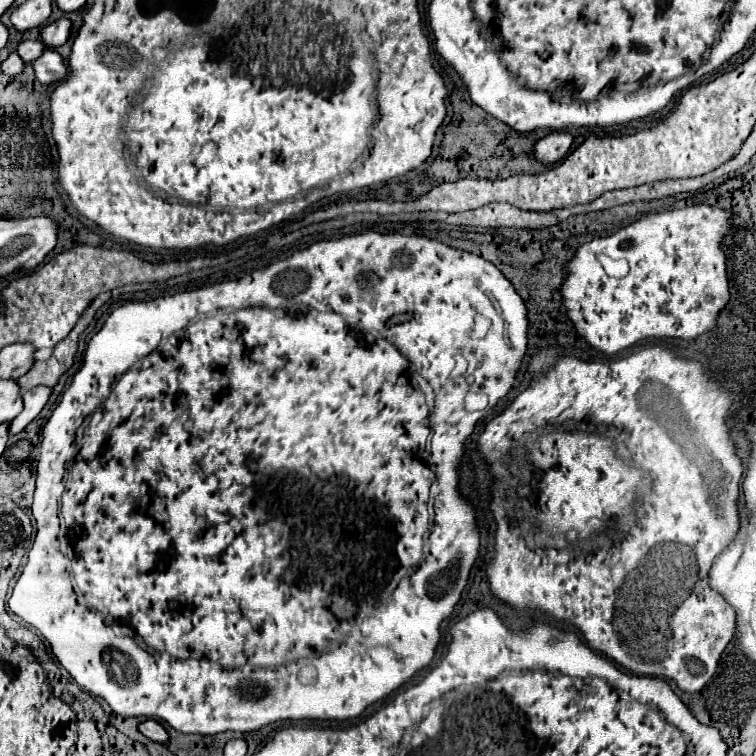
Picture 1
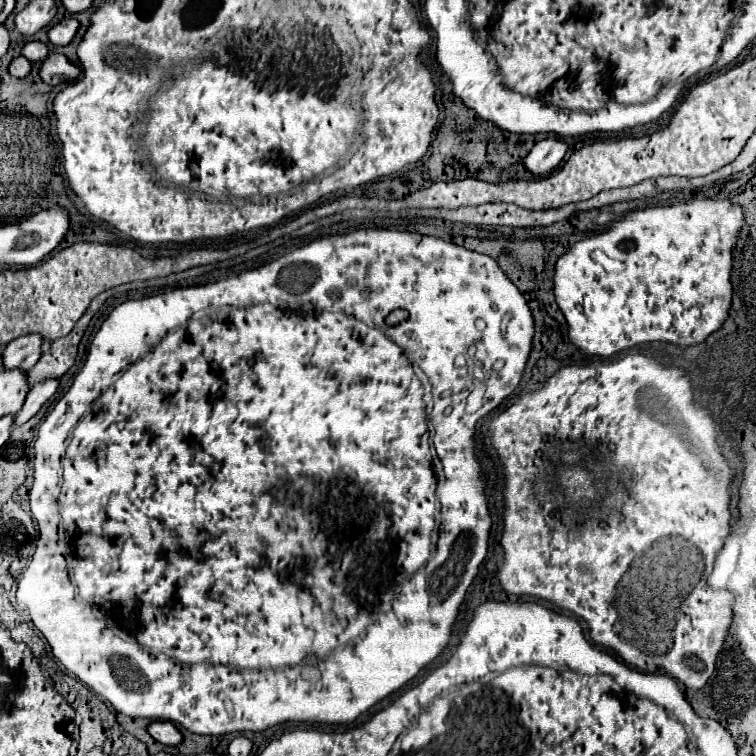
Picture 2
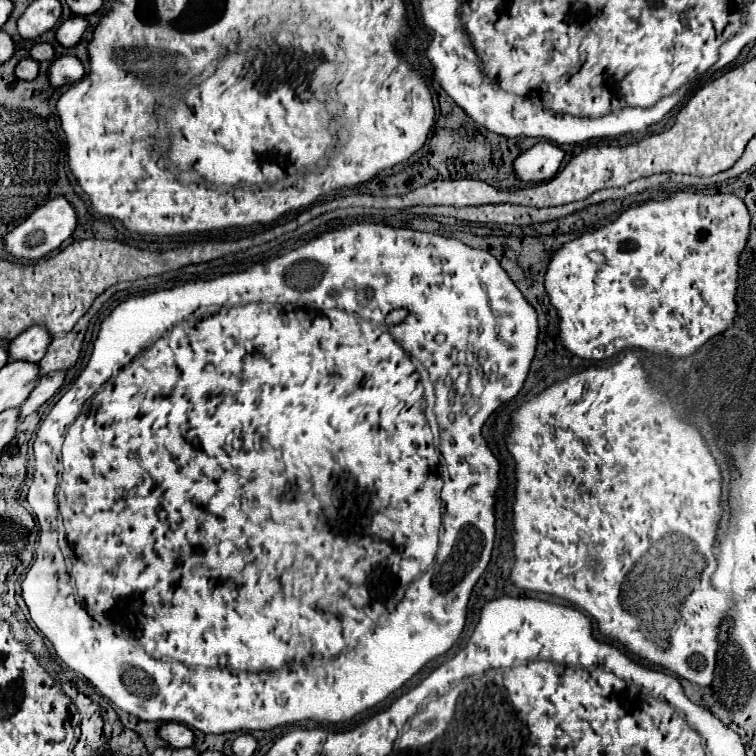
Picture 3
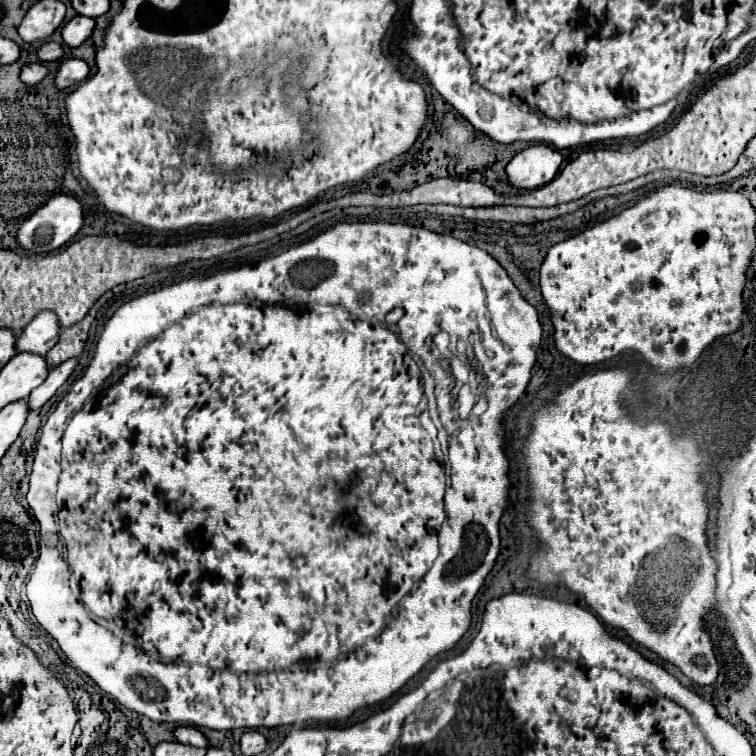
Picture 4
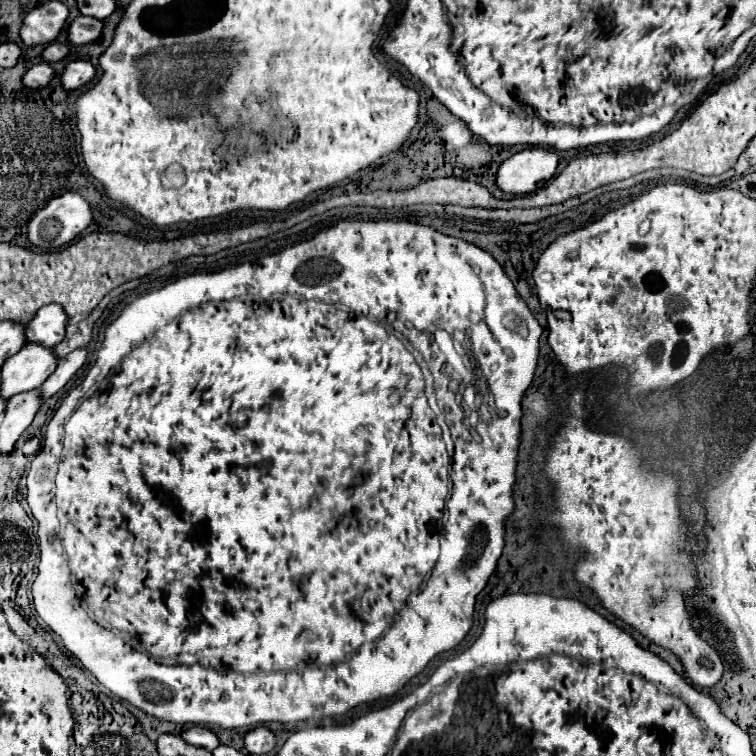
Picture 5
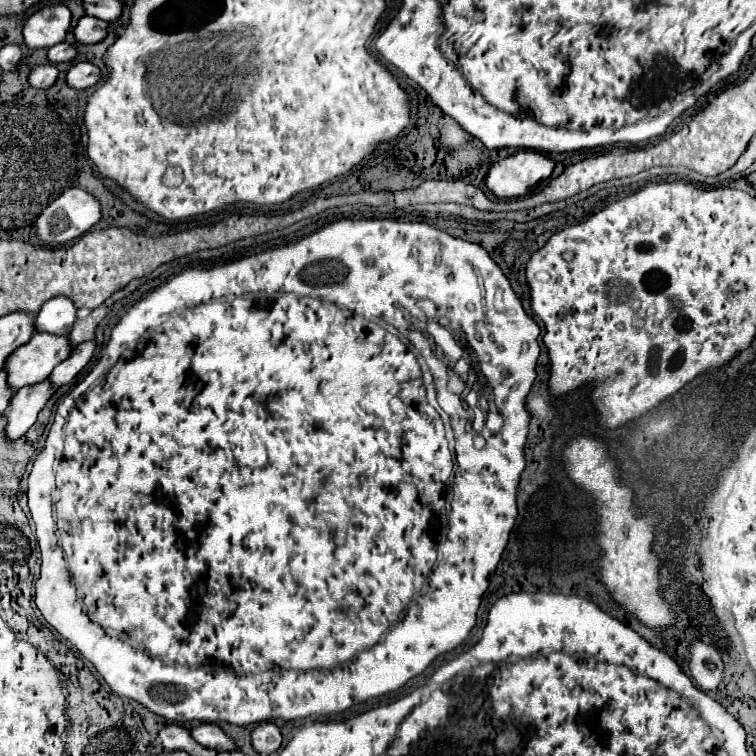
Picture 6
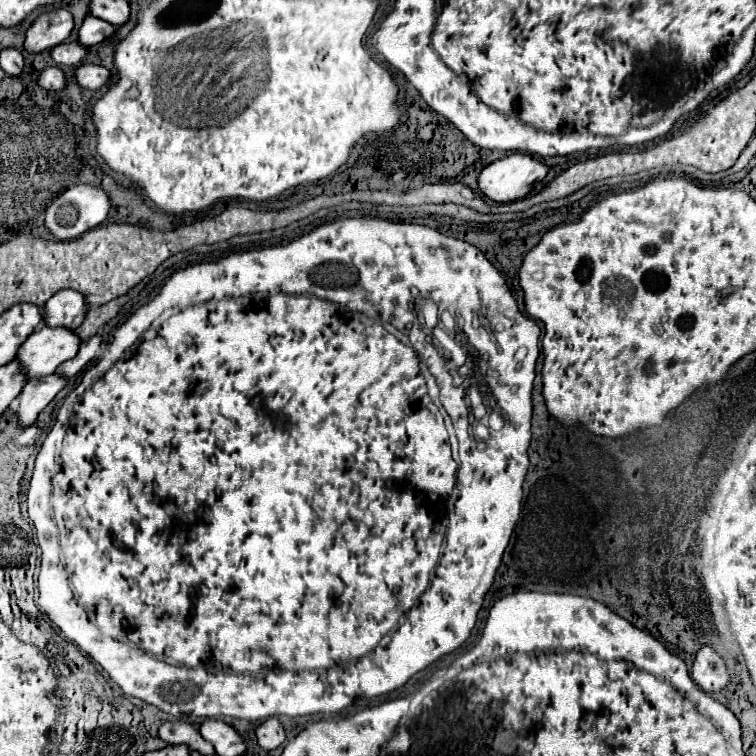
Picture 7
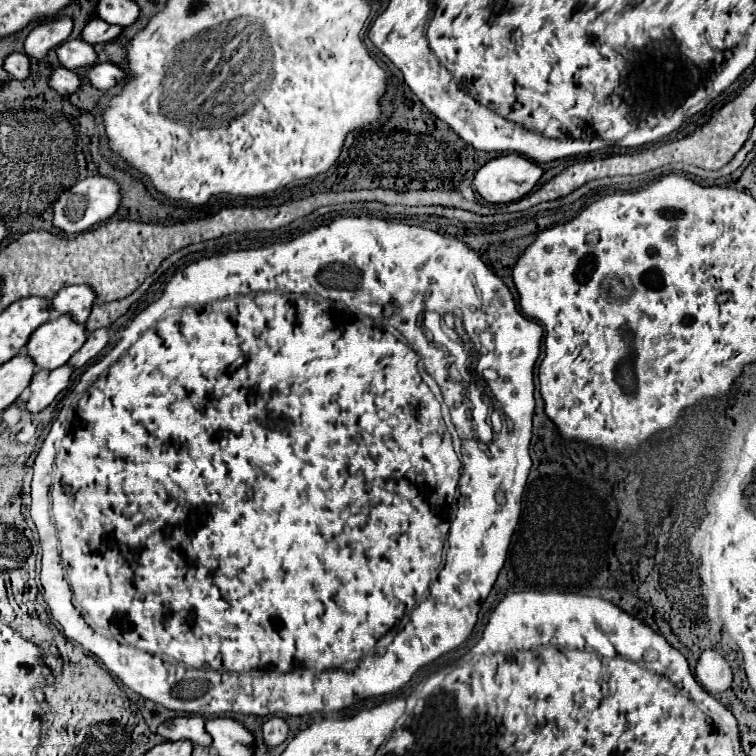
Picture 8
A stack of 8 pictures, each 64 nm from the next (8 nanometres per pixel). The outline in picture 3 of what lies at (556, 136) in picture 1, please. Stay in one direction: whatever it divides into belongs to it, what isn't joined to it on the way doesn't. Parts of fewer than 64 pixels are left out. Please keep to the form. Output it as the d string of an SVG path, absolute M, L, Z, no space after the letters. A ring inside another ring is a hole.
M538 142L514 160L514 172L522 182L546 182L556 176L564 152L550 142Z

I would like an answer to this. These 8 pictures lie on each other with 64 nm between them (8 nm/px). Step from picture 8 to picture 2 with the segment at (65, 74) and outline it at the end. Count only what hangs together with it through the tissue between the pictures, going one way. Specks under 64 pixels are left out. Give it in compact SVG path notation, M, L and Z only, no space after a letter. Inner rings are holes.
M18 56L18 58L12 60L8 72L12 76L16 76L16 78L26 78L32 72L32 62L28 58L24 58L24 56Z

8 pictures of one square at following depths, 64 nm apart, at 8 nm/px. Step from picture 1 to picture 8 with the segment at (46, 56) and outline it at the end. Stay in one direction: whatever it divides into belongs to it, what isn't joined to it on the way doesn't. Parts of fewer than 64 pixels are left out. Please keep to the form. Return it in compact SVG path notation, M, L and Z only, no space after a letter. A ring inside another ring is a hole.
M104 62L104 64L96 64L90 68L88 78L92 82L94 88L98 90L110 90L114 88L118 82L128 80L128 72L112 62Z

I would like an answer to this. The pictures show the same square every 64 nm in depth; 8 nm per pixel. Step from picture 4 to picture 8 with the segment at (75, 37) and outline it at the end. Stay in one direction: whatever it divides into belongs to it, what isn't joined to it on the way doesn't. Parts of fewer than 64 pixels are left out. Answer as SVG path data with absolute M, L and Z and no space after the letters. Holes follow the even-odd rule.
M92 18L86 28L82 30L82 40L86 40L88 44L102 44L102 42L110 42L120 34L120 26L108 24L100 18Z

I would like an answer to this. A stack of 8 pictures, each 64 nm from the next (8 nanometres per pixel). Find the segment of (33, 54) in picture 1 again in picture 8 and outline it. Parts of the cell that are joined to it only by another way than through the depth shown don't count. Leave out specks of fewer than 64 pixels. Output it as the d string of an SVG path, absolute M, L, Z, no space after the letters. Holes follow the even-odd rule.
M68 40L56 48L56 54L58 54L60 64L70 70L90 68L90 66L98 64L98 54L96 54L94 46L84 40Z

